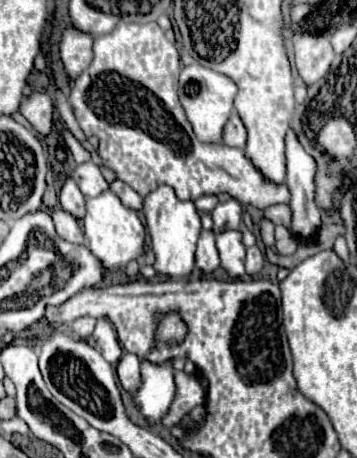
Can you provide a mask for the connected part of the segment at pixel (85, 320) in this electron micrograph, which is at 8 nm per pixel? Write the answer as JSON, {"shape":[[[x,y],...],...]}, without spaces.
{"shape":[[[80,317],[80,319],[76,319],[76,321],[70,325],[70,329],[72,329],[72,333],[74,333],[76,337],[86,339],[86,337],[90,337],[90,333],[94,331],[94,325],[96,325],[96,319],[94,319],[94,317]]]}

